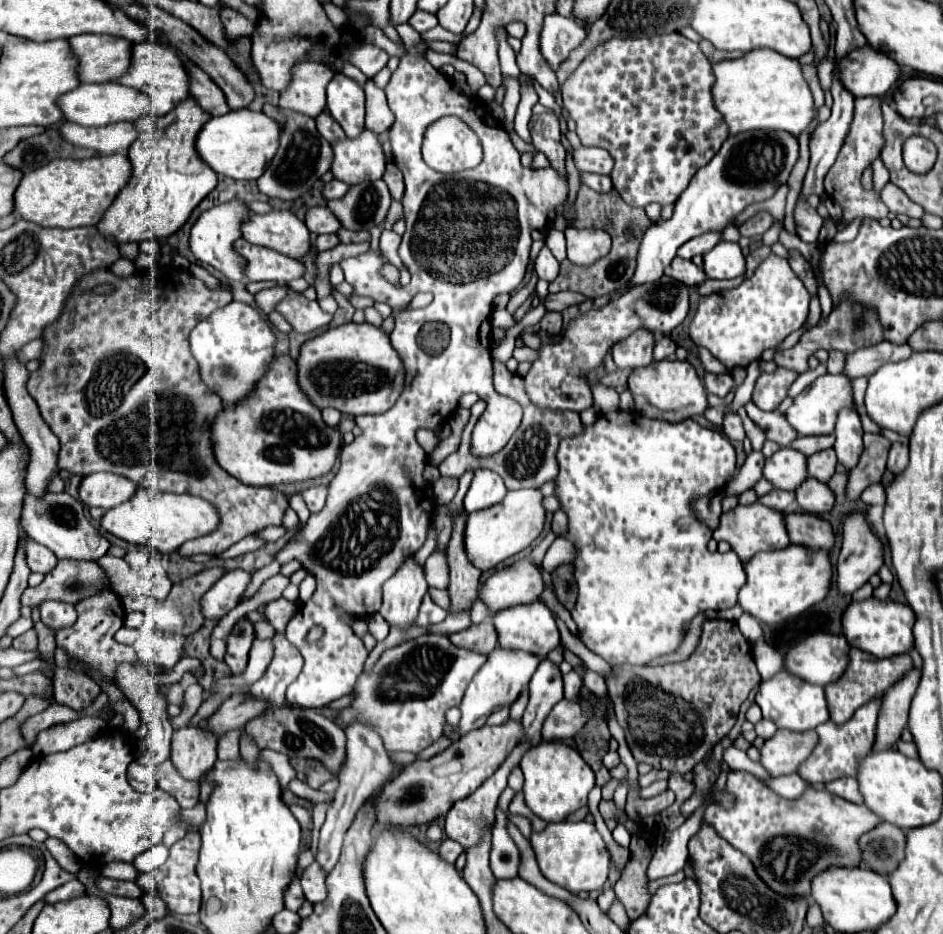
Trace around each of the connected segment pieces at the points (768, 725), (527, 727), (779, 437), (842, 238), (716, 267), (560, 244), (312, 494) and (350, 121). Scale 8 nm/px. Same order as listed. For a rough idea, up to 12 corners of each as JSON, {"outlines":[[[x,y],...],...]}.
{"outlines":[[[769,719],[755,725],[755,733],[763,739],[773,737],[777,727]],[[539,663],[519,743],[537,747],[541,723],[563,699],[559,669]],[[747,403],[747,415],[769,441],[789,447],[797,431],[783,413],[761,411]],[[863,218],[852,221],[843,231],[837,232],[832,242],[854,240]],[[717,243],[703,255],[709,279],[733,279],[745,271],[737,243]],[[557,229],[547,231],[551,253],[565,259],[565,235]],[[327,487],[303,491],[303,499],[311,513],[325,507]],[[333,75],[326,107],[355,139],[363,131],[365,93],[349,77]]]}

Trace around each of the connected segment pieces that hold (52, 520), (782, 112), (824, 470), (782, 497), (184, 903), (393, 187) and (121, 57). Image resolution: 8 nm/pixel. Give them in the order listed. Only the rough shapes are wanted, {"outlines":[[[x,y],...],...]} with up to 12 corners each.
{"outlines":[[[27,491],[19,527],[59,559],[95,561],[109,541],[83,503]],[[757,49],[715,63],[731,135],[799,137],[817,107],[797,59]],[[835,451],[807,459],[807,473],[827,483],[837,465]],[[777,491],[759,497],[757,503],[785,513],[791,503],[791,491]],[[199,833],[171,847],[155,871],[157,895],[169,911],[201,907],[195,871]],[[393,163],[387,165],[383,181],[395,201],[403,197],[403,175]],[[69,39],[83,83],[117,81],[131,67],[127,39]]]}

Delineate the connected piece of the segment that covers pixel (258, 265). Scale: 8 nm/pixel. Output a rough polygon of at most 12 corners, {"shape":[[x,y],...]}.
{"shape":[[239,239],[249,281],[301,277],[300,261]]}

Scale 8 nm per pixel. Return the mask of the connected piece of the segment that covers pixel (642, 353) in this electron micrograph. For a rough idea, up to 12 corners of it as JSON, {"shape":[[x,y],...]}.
{"shape":[[635,331],[615,343],[617,369],[653,363],[653,333]]}

